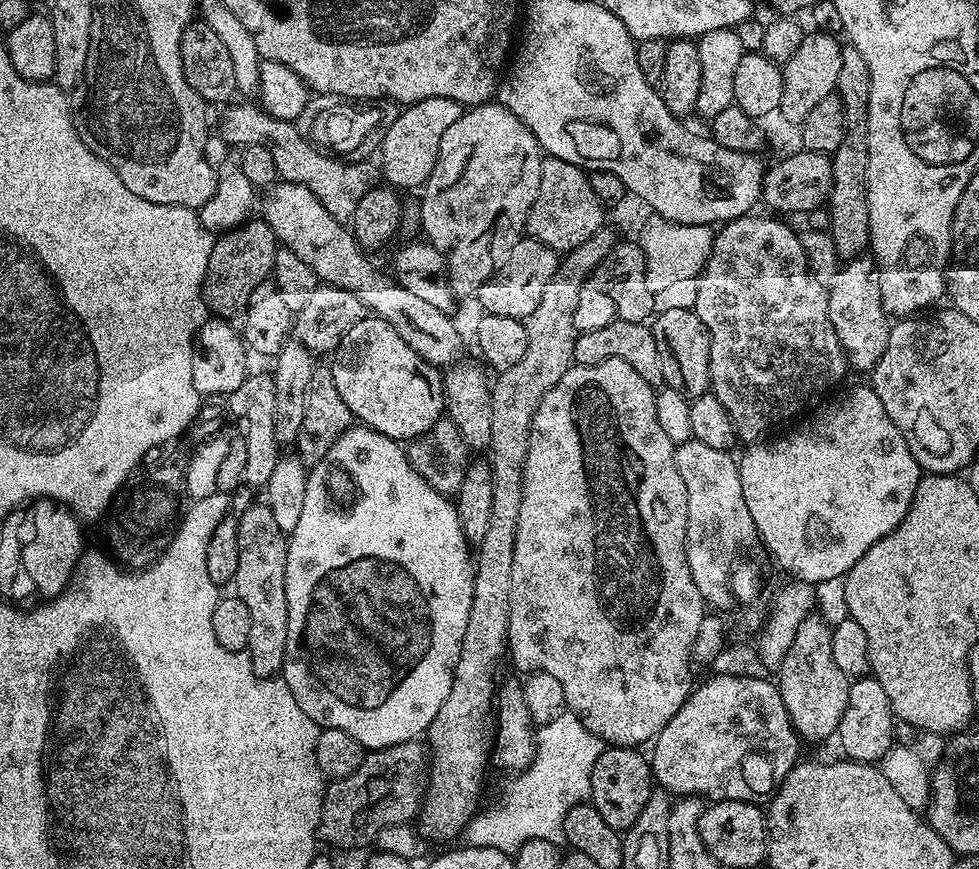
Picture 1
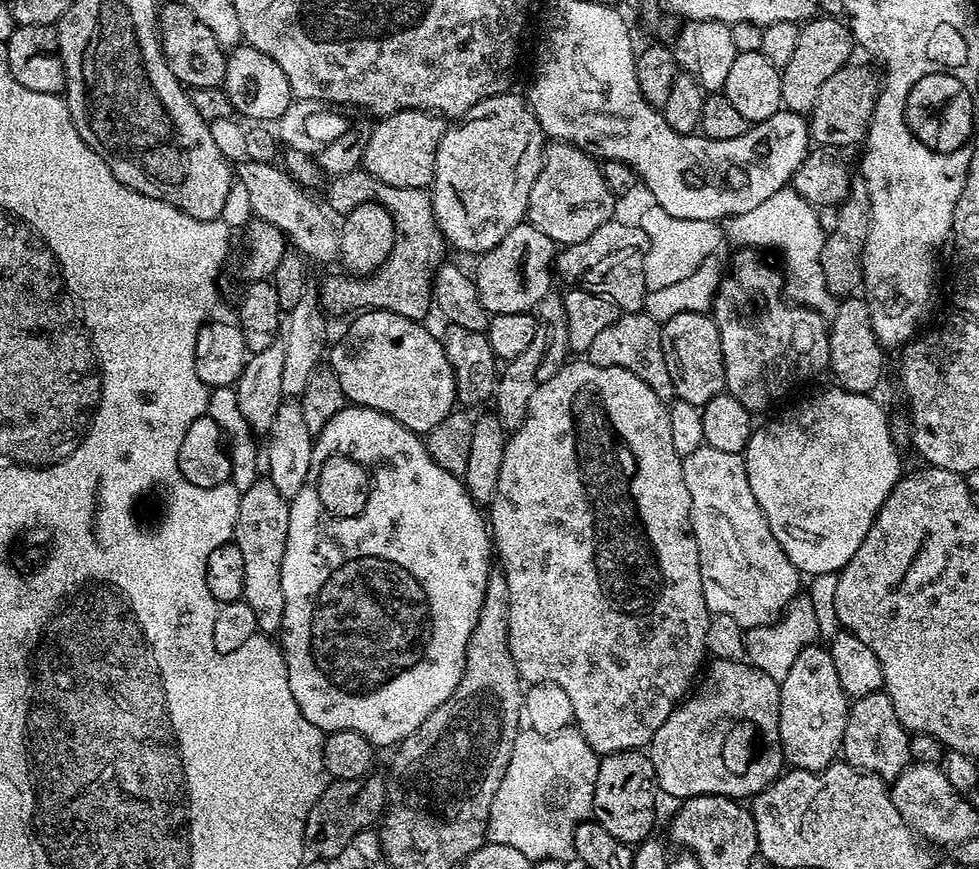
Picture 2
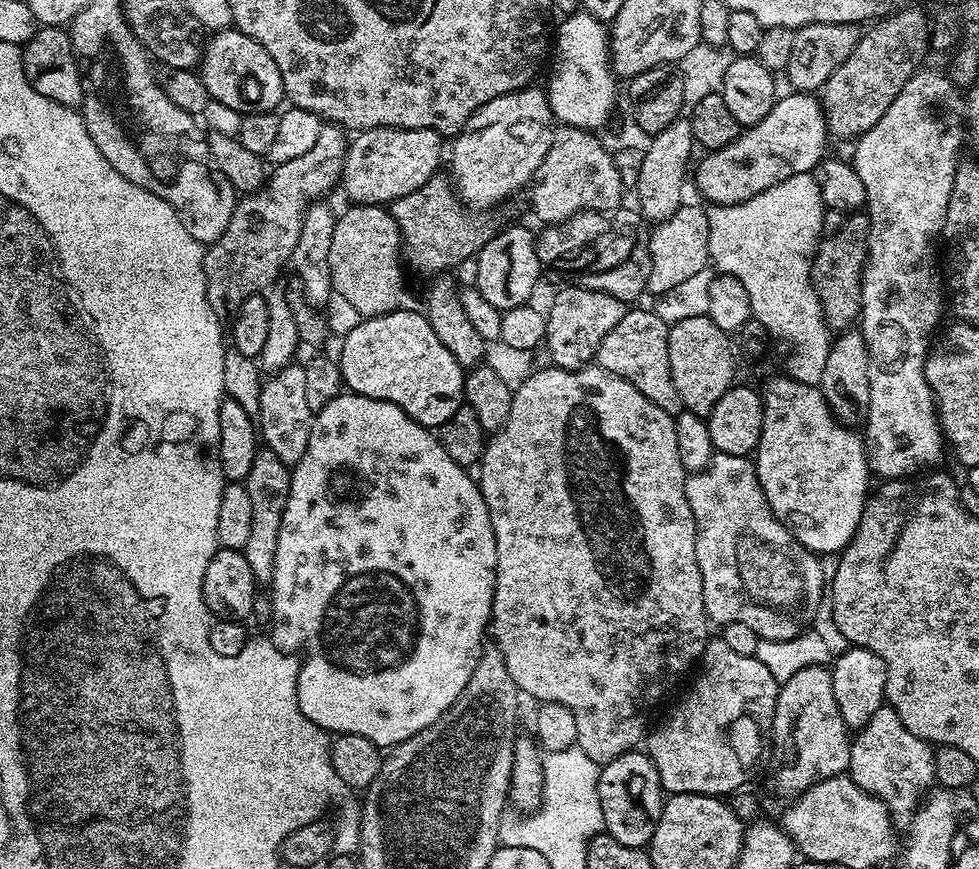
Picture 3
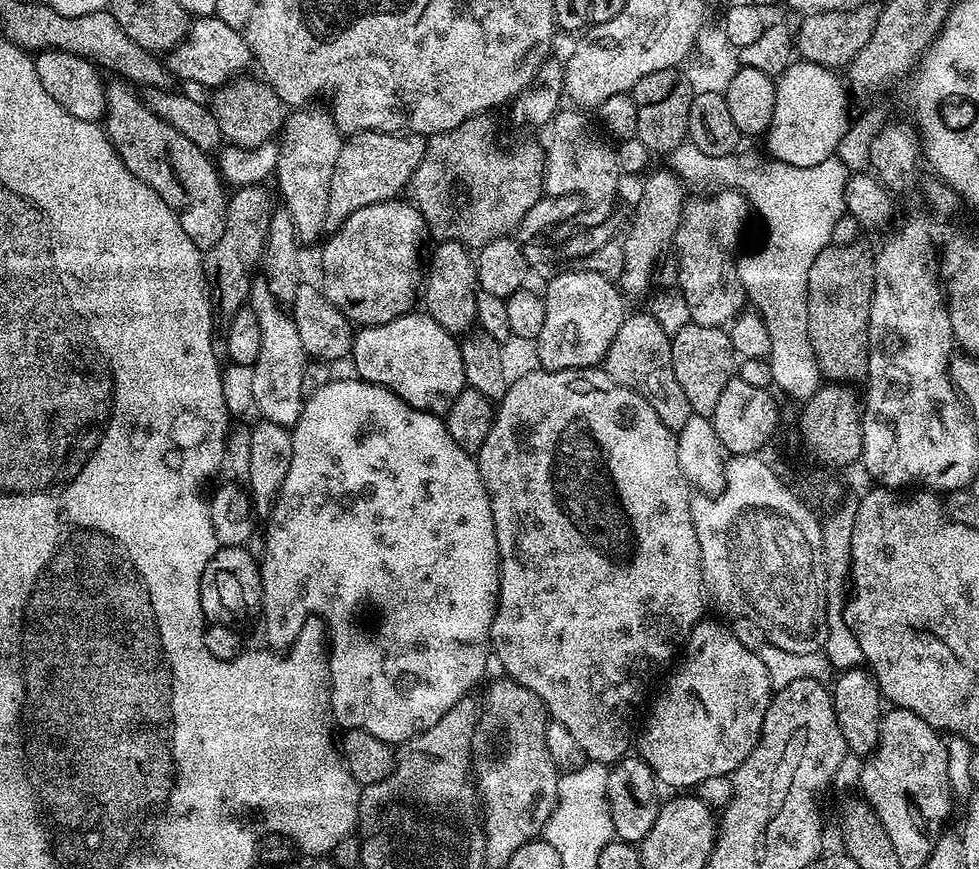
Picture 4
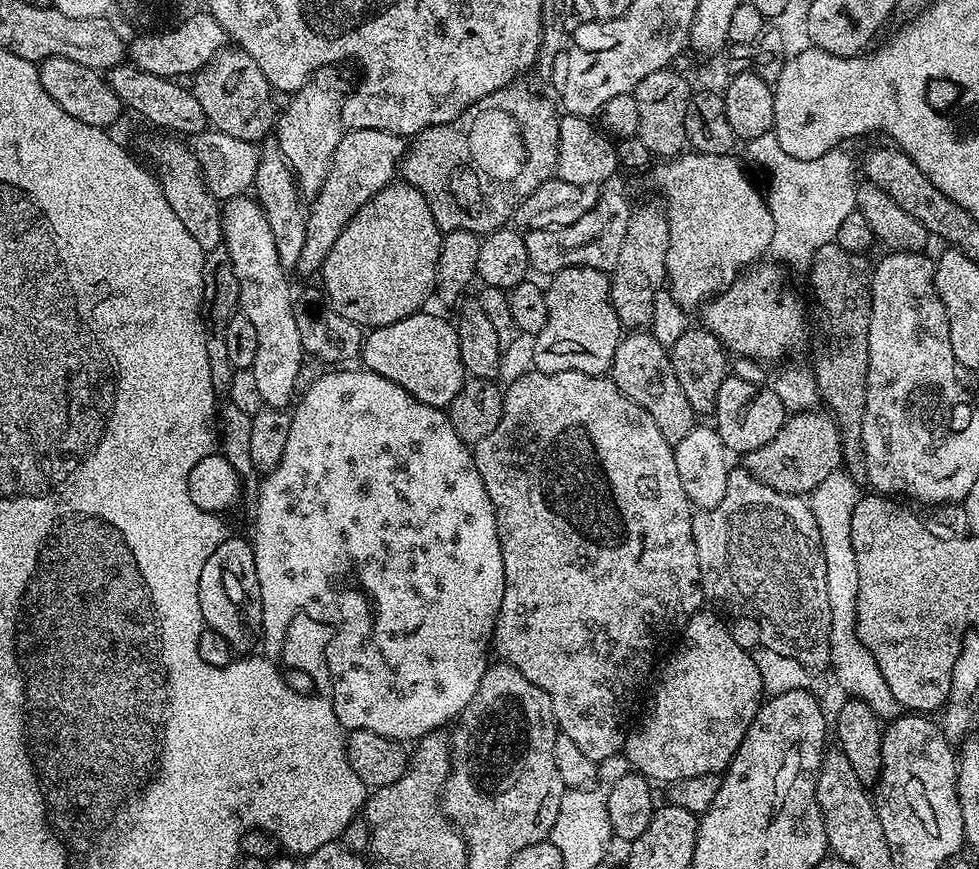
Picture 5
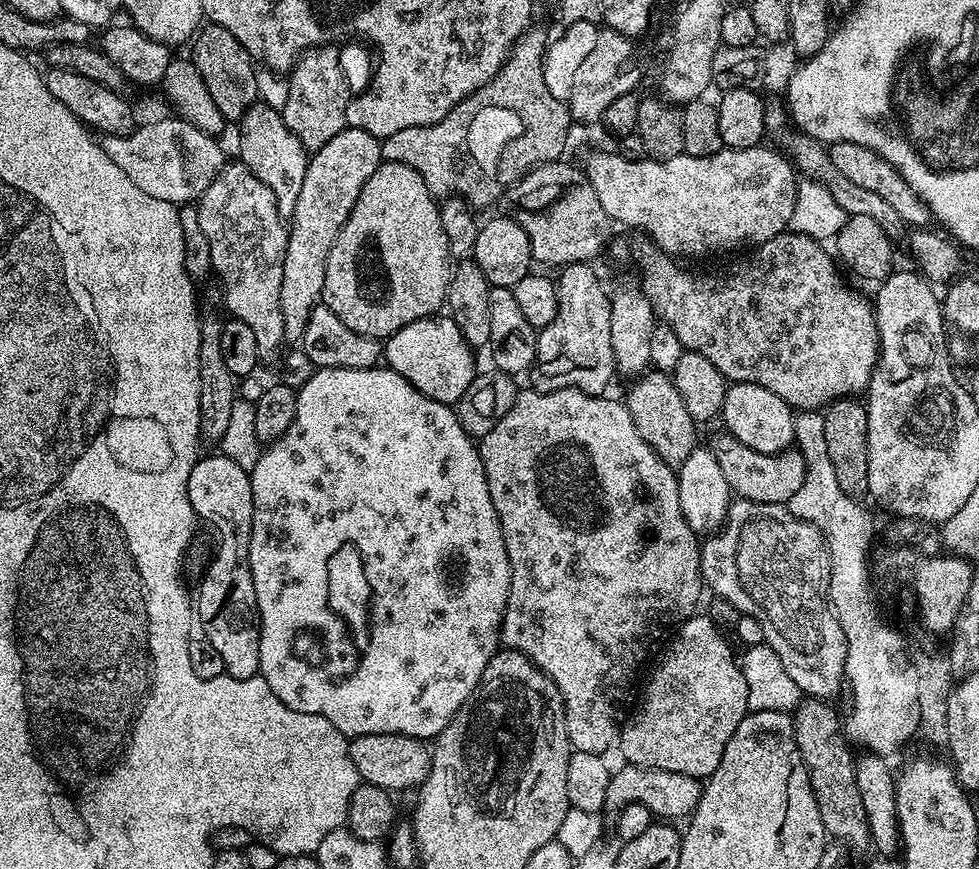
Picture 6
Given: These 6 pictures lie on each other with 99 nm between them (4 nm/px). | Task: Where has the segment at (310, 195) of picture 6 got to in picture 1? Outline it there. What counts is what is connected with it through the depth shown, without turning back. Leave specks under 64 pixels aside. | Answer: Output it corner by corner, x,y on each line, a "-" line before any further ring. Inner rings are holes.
426,98
401,110
378,151
378,164
383,179
385,176
388,179
385,181
397,190
419,189
424,185
436,165
438,150
442,146
442,134
446,134
446,126
458,122
461,111
462,106
450,98

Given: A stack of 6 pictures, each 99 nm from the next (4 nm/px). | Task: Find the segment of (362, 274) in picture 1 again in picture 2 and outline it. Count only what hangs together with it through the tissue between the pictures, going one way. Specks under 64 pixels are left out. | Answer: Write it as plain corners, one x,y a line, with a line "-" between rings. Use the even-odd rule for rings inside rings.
245,159
243,163
235,165
234,176
246,186
247,193
250,194
253,217
270,222
270,226
283,232
287,243
291,247
293,244
301,257
317,260
320,264
328,264
332,259
335,261
340,255
340,234
337,225
332,225
333,217
323,207
320,209
304,193
307,191
279,163
266,164
249,159

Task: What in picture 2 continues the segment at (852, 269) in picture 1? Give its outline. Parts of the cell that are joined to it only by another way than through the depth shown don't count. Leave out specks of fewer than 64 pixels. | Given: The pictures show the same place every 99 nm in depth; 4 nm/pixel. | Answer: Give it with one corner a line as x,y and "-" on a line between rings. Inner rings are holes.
852,294
837,303
836,312
830,317
828,341
828,368
836,375
835,383
848,392
875,393
875,388
880,384
880,375
884,372
886,352
872,329
867,300

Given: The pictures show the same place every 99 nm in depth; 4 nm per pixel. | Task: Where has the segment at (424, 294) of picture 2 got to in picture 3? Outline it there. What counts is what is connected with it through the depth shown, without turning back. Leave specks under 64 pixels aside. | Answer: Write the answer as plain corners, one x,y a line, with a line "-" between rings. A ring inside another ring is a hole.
443,174
430,177
426,182
426,186
414,190
402,198
393,200
390,211
400,231
400,239
404,247
402,256
407,267
409,269
412,267
414,271
428,276
427,278
435,278
441,274
451,273
453,271
451,268
458,267
463,260
469,259
468,261
471,261
483,250
484,243
494,235
494,228
472,217
475,215
469,211
464,201
457,196
451,179
447,175
443,176

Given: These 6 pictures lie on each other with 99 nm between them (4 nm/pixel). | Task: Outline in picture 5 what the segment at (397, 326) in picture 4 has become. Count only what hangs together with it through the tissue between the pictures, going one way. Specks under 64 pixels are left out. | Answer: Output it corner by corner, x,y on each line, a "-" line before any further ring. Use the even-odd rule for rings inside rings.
421,310
390,326
371,329
364,337
363,367
382,378
390,378
390,382
402,386
411,396
418,398
418,402
447,409
462,390
466,373
462,354
458,354
455,323
428,311

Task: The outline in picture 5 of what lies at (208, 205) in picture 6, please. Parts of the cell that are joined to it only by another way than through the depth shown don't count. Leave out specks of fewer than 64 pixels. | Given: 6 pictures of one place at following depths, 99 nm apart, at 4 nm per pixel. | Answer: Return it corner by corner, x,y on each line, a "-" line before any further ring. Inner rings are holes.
251,195
235,196
232,200
225,200
220,214
222,222
222,247
228,253
230,262
234,266
234,274
238,278
240,287
239,311
250,318
250,323
258,329
258,354
250,369
252,384
261,396
263,403
269,408
287,409
297,395
298,366
302,366
305,358
302,338
298,338
298,322
294,307
294,295
288,289
289,273
282,266
278,258
278,246
274,242
274,233
270,230
270,222
266,222
266,214
262,210
260,201

